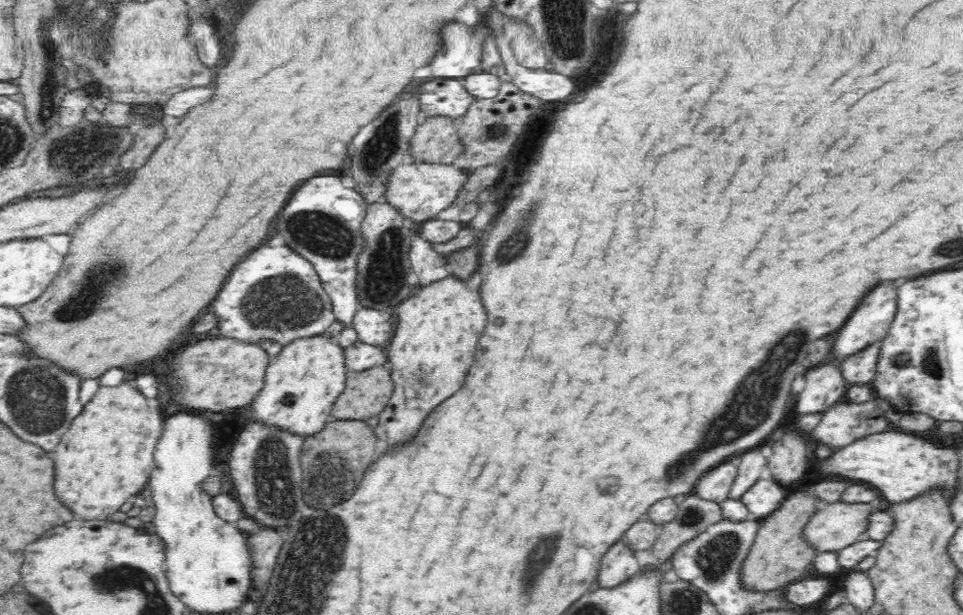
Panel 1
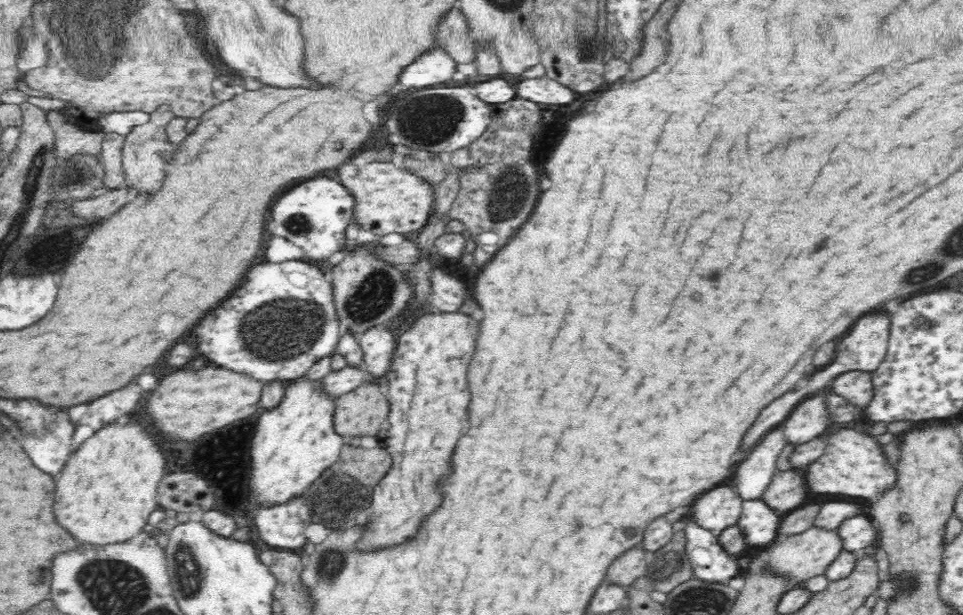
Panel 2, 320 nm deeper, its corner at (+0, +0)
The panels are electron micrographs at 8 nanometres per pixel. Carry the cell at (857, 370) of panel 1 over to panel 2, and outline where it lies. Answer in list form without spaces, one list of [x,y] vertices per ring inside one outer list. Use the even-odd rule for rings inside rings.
[[[851,370],[836,377],[829,392],[840,395],[850,403],[864,408],[874,394],[872,386],[872,372]]]

